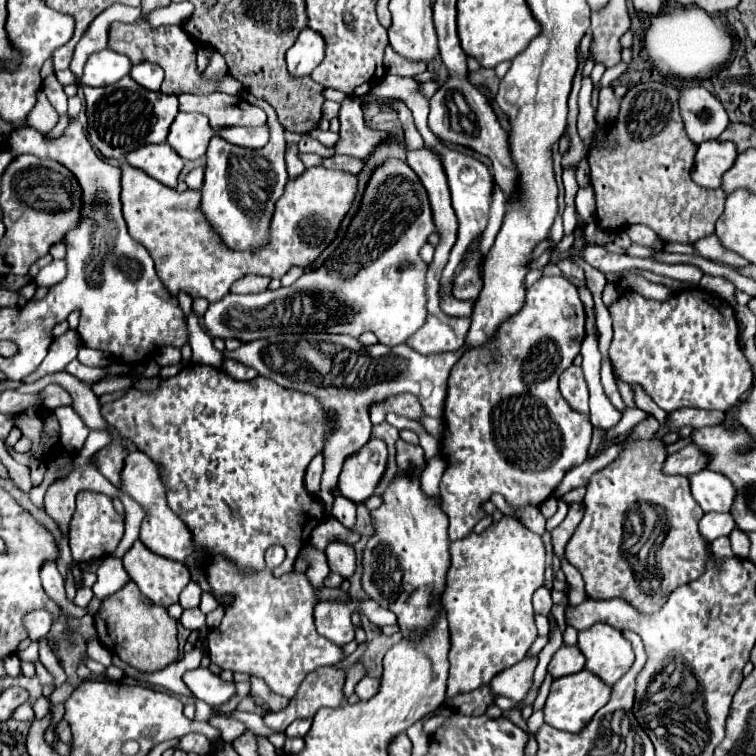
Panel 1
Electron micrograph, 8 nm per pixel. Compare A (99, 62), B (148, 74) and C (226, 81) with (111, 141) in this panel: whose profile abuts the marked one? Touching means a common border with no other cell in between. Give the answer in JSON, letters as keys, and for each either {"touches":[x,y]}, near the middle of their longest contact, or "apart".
{"A":{"touches":[107,84]},"B":{"touches":[142,86]},"C":{"touches":[167,94]}}

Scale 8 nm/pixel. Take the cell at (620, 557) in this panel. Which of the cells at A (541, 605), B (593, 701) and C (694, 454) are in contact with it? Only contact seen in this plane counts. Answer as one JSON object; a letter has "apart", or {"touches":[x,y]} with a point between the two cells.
{"A":"apart","B":"apart","C":{"touches":[669,472]}}

